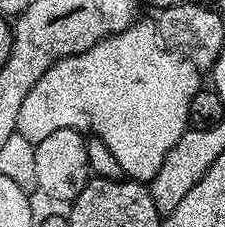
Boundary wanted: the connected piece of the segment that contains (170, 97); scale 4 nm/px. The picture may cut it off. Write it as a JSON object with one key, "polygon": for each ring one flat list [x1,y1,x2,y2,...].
{"polygon":[[138,20,131,28,99,40,94,46,87,48,87,52,67,56,47,68,47,72,39,76,39,84,35,84,31,92,27,92,27,100,23,100,23,106,19,108,17,133,36,144,56,129,88,132,107,144,125,176,132,181,147,184,153,179,155,172,159,172,167,152,175,148,179,136,190,129,187,108,191,104,191,96,202,89,201,78,202,75,184,54,163,45,157,37,156,21]]}

